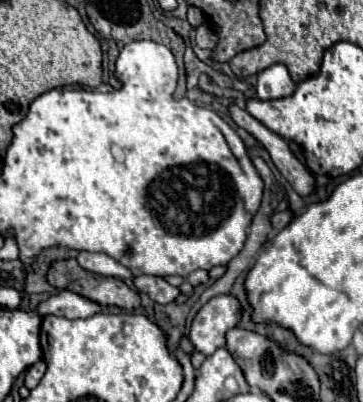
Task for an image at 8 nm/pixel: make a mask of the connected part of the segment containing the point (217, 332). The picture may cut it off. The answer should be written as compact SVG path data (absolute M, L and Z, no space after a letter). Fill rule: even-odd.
M226 293L210 299L194 317L190 327L190 341L196 351L212 355L226 345L226 331L234 329L242 317L240 301Z

